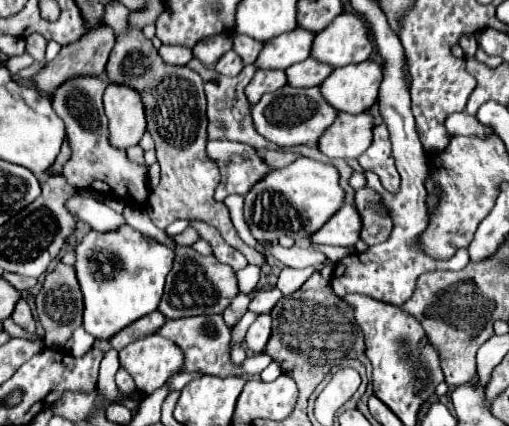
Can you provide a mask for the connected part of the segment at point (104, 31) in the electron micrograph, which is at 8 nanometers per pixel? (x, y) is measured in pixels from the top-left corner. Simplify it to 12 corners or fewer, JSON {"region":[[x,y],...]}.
{"region":[[109,26],[63,46],[35,78],[53,92],[75,76],[101,76],[115,44]]}

